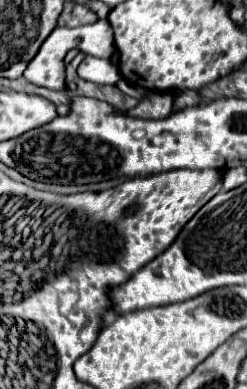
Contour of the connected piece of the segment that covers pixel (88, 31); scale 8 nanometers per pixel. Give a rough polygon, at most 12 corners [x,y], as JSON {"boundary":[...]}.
{"boundary":[[107,19],[55,27],[25,69],[25,79],[65,89],[65,53],[109,58]]}

